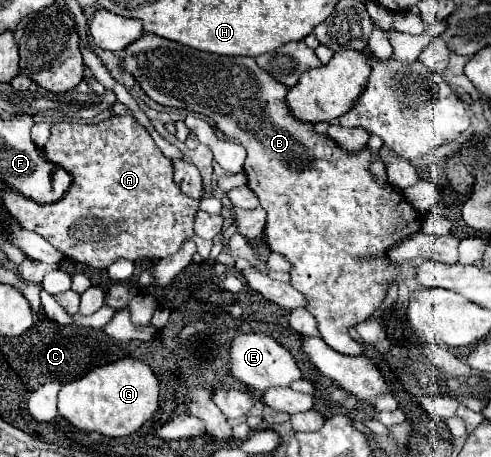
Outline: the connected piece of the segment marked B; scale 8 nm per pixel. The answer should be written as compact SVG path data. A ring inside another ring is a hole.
M144 33L136 43L130 43L120 57L122 71L140 81L140 89L152 101L210 117L228 139L238 141L246 149L244 171L248 187L258 195L260 205L268 213L264 229L268 249L280 253L292 265L290 283L308 297L308 307L314 311L320 337L344 355L362 355L362 345L350 337L348 329L368 319L380 307L388 285L398 275L398 267L388 259L386 251L422 229L418 213L404 195L390 185L378 185L370 175L370 149L346 153L328 139L328 135L314 133L314 125L292 119L284 101L288 89L266 75L252 57L204 53L152 33ZM368 253L374 253L376 257L362 261L360 257L366 257Z

